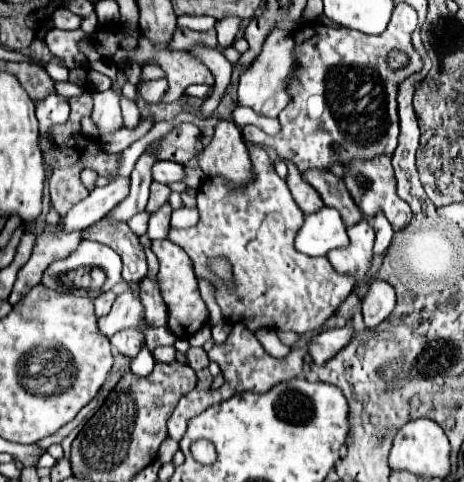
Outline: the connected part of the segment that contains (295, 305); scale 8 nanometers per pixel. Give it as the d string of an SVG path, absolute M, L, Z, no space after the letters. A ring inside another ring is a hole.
M249 146L249 154L253 158L255 180L249 182L245 190L229 190L225 182L221 182L219 178L207 178L197 192L197 206L201 214L199 224L187 230L171 228L169 240L179 244L189 254L197 276L203 276L215 284L217 304L221 308L223 318L229 320L231 324L241 322L253 332L257 332L259 328L273 328L279 332L297 332L297 334L315 332L321 328L321 322L325 322L337 310L339 302L349 296L353 288L353 278L339 276L327 258L311 258L295 250L295 236L297 230L303 226L305 216L291 198L287 182L281 180L273 170L267 152L261 150L261 146ZM213 258L229 260L233 270L231 286L223 284L209 270L209 260Z

